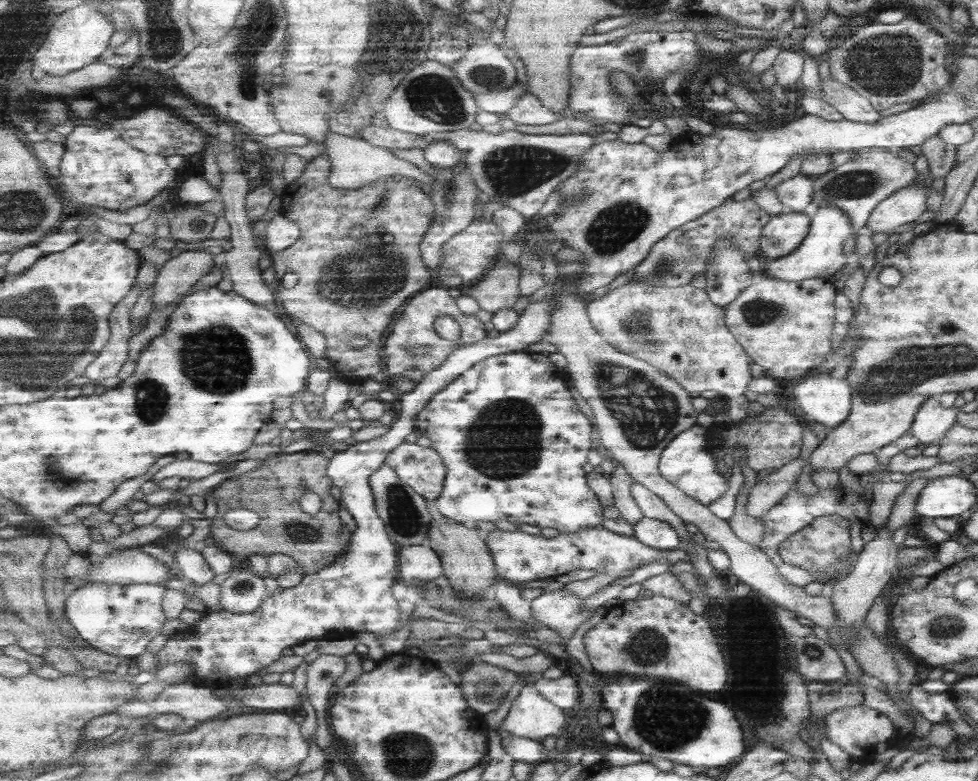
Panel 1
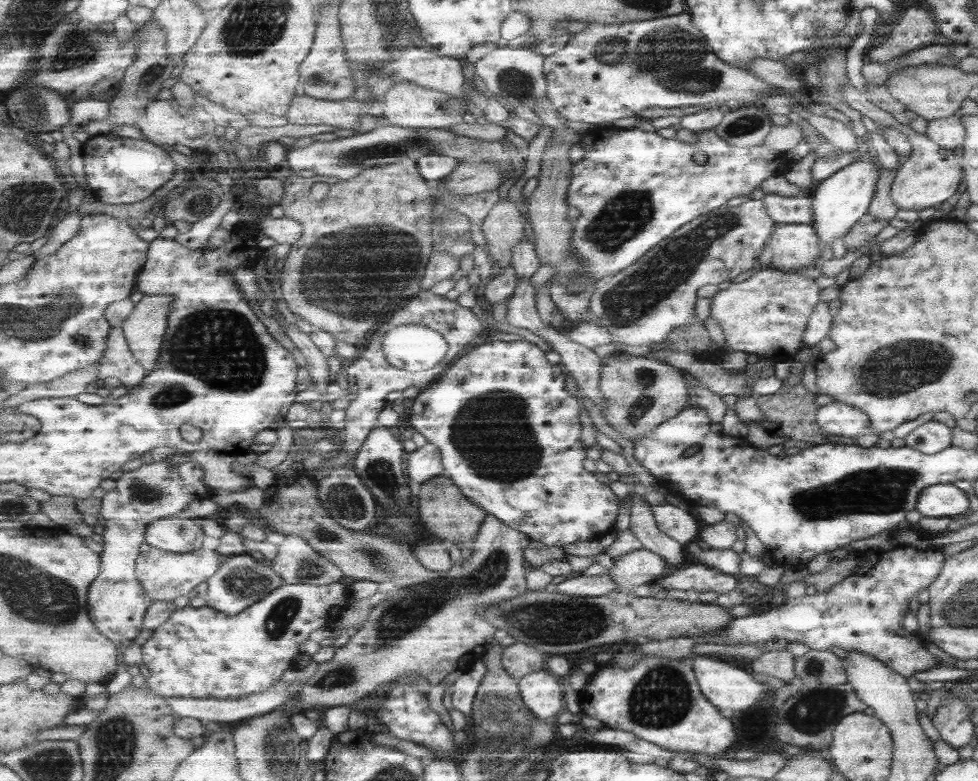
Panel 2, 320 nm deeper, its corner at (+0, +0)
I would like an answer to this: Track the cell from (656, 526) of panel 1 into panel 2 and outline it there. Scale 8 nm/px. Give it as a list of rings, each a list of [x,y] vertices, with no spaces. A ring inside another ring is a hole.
[[[670,502],[655,505],[653,510],[659,528],[680,544],[687,546],[699,535],[699,518],[687,511],[687,507]]]

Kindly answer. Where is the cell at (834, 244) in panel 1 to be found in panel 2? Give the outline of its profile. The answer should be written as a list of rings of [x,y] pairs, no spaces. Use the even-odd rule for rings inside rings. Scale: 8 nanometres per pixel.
[[[862,157],[859,160],[832,172],[827,178],[820,181],[812,197],[814,224],[819,240],[829,244],[834,238],[843,236],[849,228],[866,214],[875,192],[875,183],[879,176],[880,165]]]

